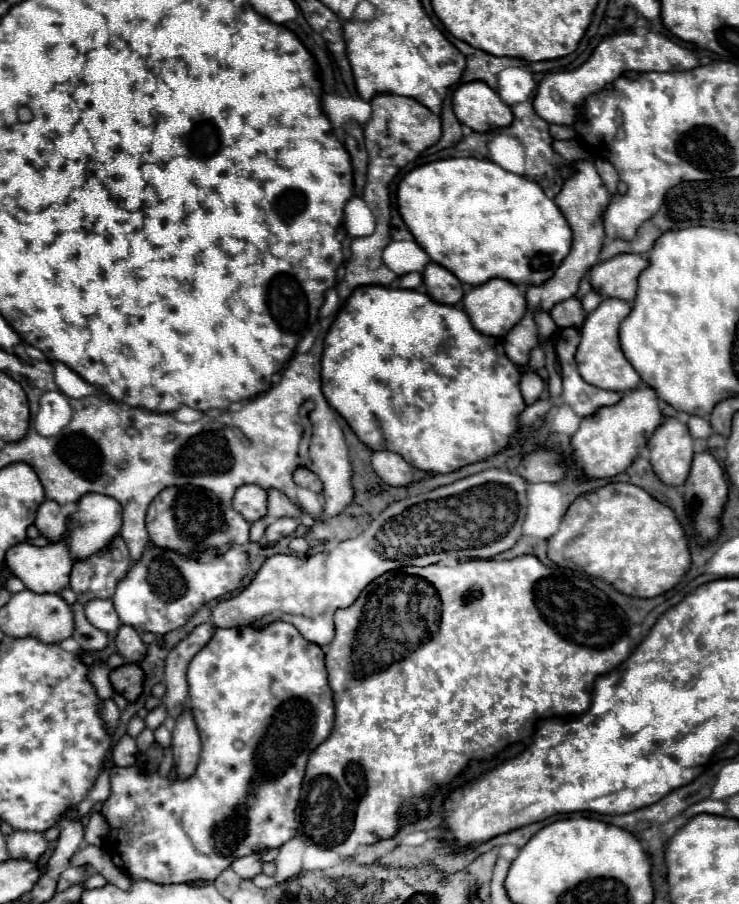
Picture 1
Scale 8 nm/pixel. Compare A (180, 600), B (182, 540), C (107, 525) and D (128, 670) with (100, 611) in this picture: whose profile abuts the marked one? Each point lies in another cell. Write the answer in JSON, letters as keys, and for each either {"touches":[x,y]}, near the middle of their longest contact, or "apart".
{"A":{"touches":[116,611]},"B":"apart","C":"apart","D":"apart"}

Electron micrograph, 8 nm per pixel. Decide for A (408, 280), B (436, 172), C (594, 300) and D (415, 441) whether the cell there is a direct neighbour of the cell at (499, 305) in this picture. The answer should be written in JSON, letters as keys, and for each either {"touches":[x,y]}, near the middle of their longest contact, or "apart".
{"A":"apart","B":{"touches":[499,278]},"C":"apart","D":{"touches":[474,326]}}

